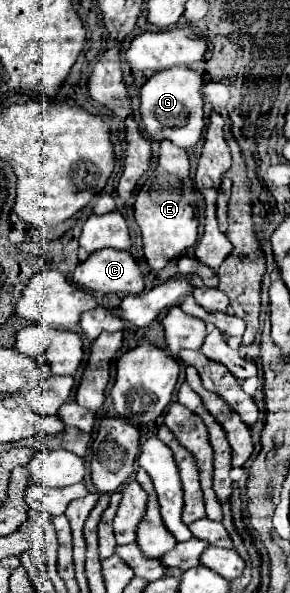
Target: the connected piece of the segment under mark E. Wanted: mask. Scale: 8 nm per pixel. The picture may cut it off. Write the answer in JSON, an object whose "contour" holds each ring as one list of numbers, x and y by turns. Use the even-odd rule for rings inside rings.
{"contour":[[163,140,159,142,157,170,151,180,151,188,141,188,133,204,135,220,143,236,145,260,153,270,161,270,169,260,179,258,189,246,197,242,197,196,193,182,189,180,189,158,187,152,175,144]]}

